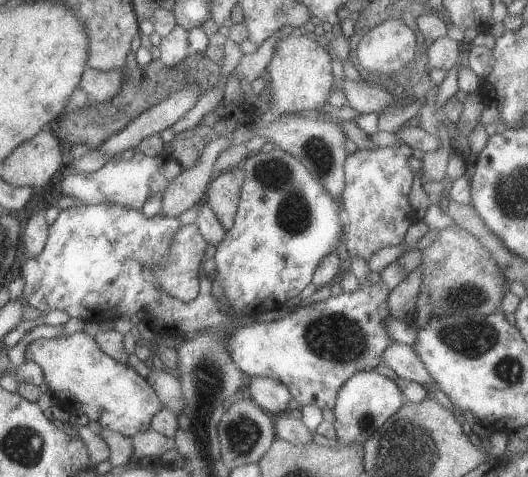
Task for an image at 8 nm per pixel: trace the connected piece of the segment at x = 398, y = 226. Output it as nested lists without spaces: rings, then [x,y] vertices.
[[[400,142],[393,146],[376,146],[374,149],[358,148],[347,155],[341,206],[346,219],[344,243],[350,257],[367,261],[378,250],[405,242],[409,226],[417,221],[417,213],[409,201],[413,186],[409,157],[413,151],[411,146]]]

